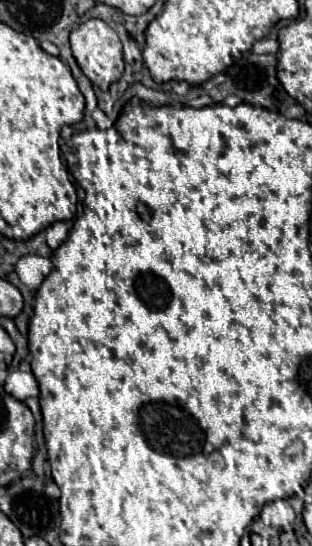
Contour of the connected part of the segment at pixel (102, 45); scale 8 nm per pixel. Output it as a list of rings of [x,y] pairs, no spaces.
[[[87,20],[71,32],[71,50],[81,68],[81,72],[91,80],[93,86],[99,86],[103,92],[109,90],[111,82],[123,76],[123,50],[117,32],[103,20]]]

